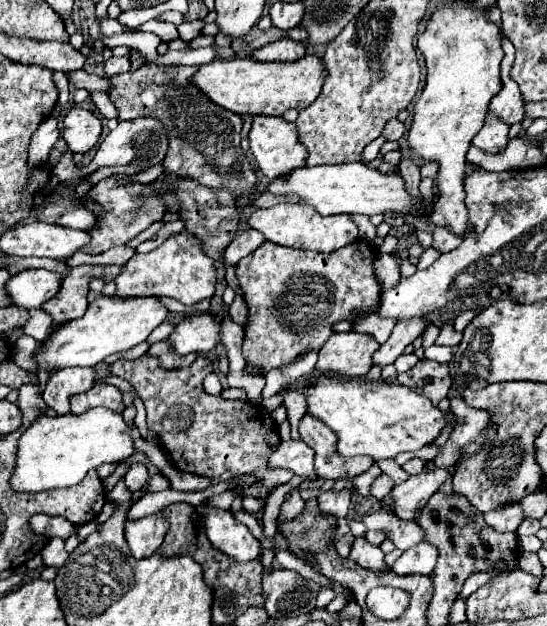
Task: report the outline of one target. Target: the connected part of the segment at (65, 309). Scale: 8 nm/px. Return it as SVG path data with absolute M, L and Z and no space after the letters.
M79 265L73 267L61 283L61 291L49 299L41 309L53 317L53 325L65 323L69 319L83 317L87 311L87 289L91 279L101 277L103 281L113 281L121 273L119 265Z

